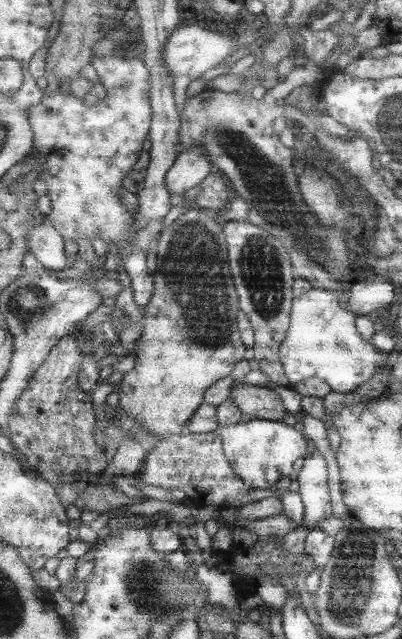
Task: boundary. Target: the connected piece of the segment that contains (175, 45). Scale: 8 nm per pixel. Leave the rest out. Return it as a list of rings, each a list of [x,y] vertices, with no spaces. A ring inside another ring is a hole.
[[[198,25],[180,26],[170,36],[166,48],[166,65],[175,79],[175,94],[181,112],[185,110],[189,100],[185,96],[185,93],[188,93],[188,87],[196,79],[200,79],[206,71],[218,67],[218,64],[232,56],[239,49],[239,45],[238,40],[224,35],[224,32],[214,32]]]

